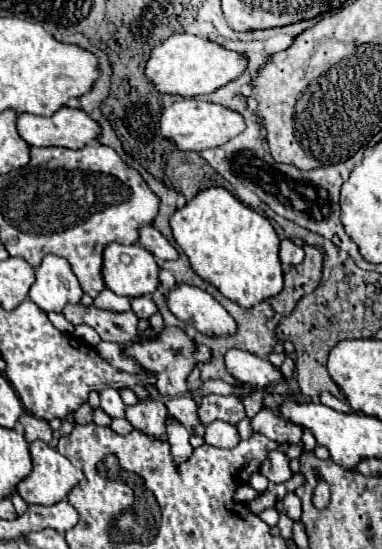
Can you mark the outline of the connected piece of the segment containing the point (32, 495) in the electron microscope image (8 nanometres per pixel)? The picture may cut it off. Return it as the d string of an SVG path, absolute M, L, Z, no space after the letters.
M43 441L31 443L33 471L17 485L17 493L29 505L55 505L81 481L81 471L57 449Z

